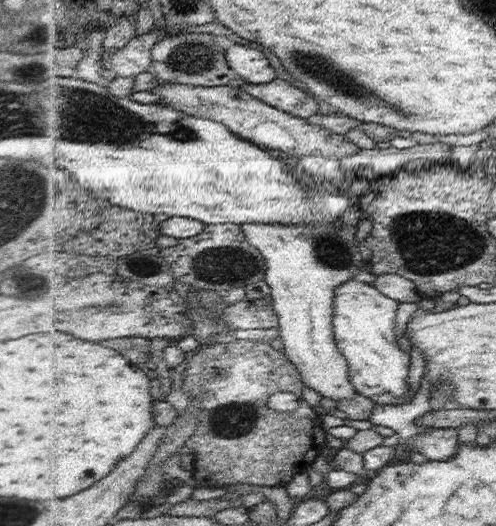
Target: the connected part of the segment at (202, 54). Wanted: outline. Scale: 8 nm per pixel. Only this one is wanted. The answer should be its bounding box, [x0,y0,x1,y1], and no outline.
[148,30,231,86]

